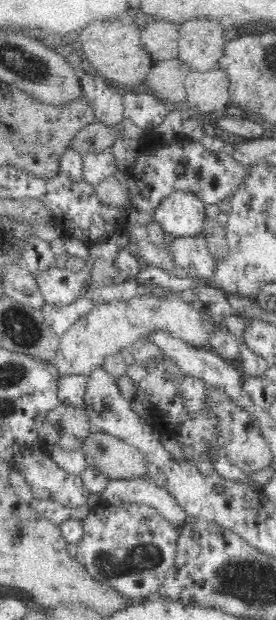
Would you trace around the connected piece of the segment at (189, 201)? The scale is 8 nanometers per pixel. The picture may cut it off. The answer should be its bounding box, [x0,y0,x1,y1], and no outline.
[154,189,210,237]

